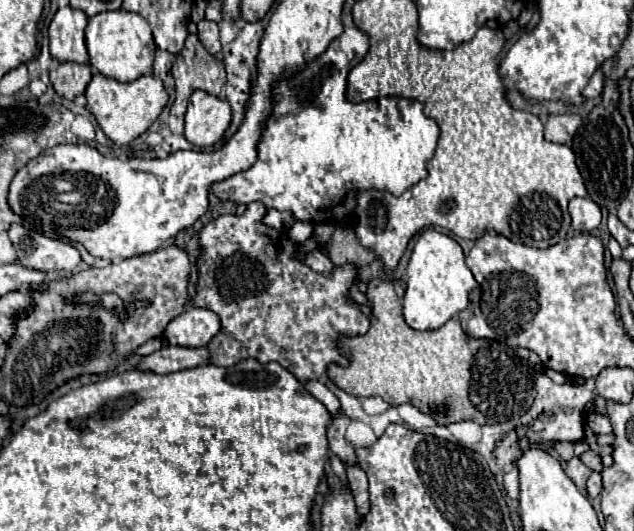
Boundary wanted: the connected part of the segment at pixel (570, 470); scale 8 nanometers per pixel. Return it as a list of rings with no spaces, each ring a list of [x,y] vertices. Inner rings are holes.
[[[571,458],[571,460],[567,462],[565,474],[575,482],[575,486],[577,486],[583,494],[587,494],[587,490],[585,490],[585,482],[587,482],[587,478],[591,476],[591,470],[589,470],[579,458]]]

